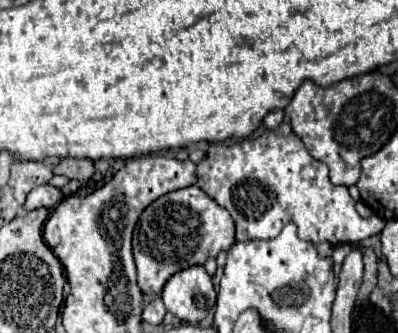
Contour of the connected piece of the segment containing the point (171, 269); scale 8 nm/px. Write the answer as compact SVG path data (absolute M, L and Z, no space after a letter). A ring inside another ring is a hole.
M187 186L181 190L173 190L153 204L149 204L133 230L133 254L137 264L137 280L143 294L157 294L163 290L163 284L175 272L205 264L209 256L217 256L219 250L229 250L235 242L233 238L233 222L227 210L215 206L203 190L197 186Z

